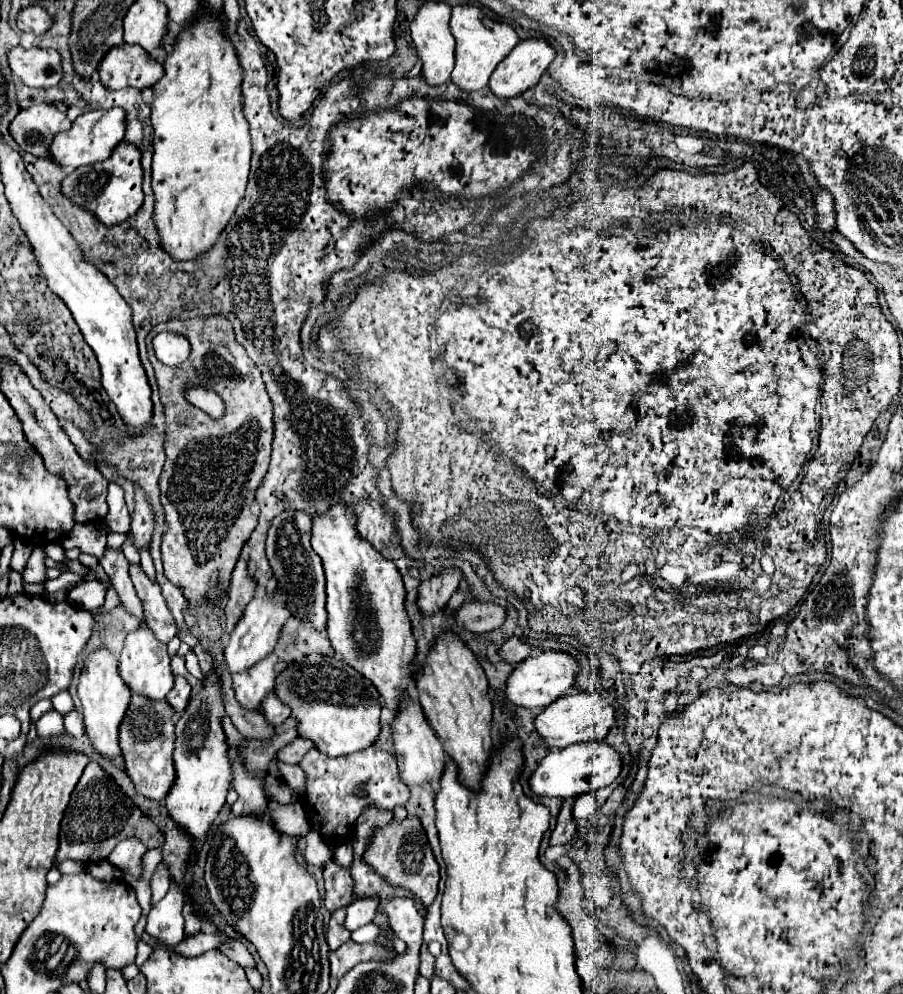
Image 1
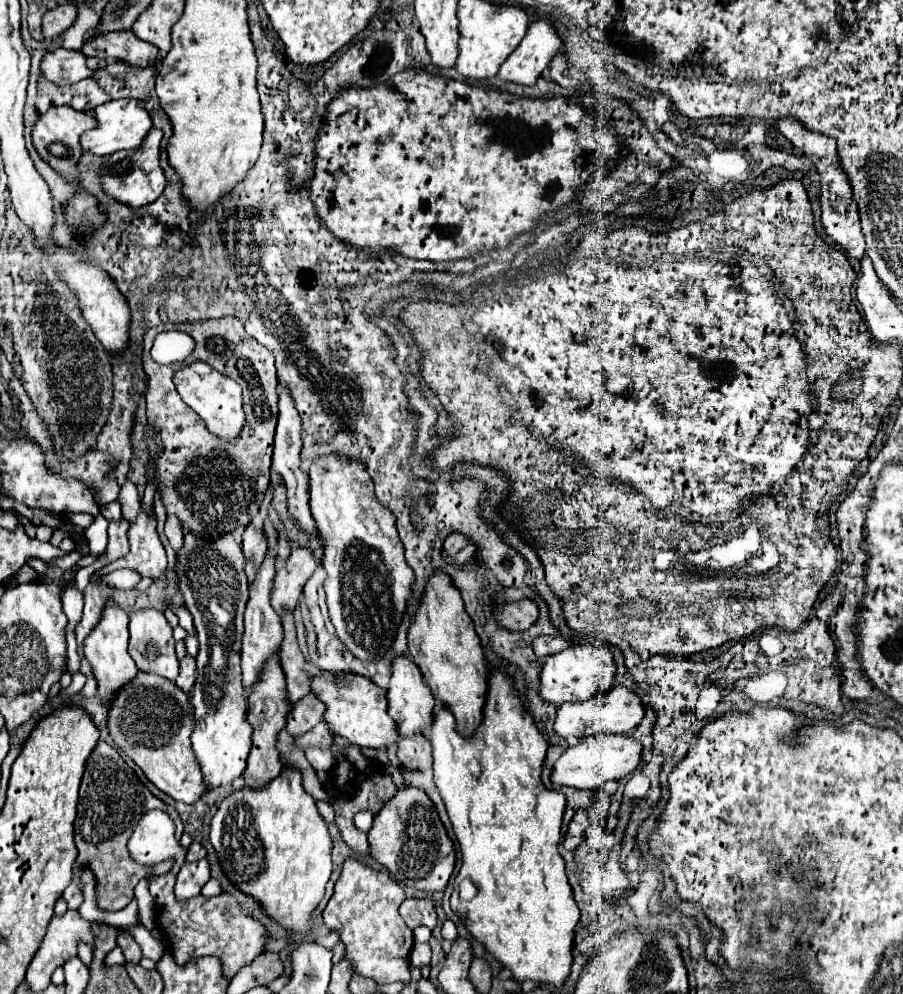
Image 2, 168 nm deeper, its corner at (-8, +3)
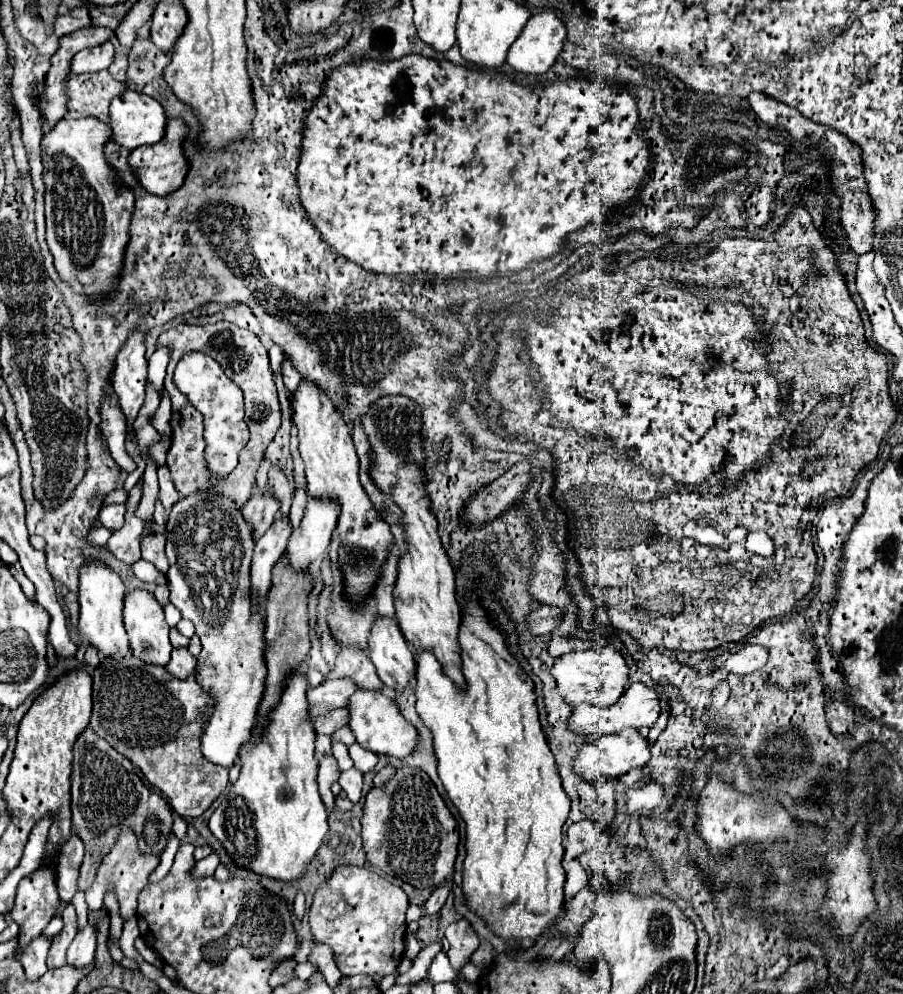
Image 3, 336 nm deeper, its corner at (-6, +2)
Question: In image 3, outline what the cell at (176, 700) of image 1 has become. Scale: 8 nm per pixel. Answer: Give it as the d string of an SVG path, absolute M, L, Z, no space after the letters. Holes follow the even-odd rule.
M173 648L171 660L165 664L165 668L177 678L185 678L195 670L195 666L197 666L197 660L189 654L187 648Z

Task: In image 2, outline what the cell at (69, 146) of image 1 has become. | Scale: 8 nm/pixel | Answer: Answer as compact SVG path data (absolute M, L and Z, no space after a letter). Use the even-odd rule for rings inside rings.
M135 99L107 101L107 103L95 107L93 115L97 119L97 127L93 127L93 129L89 129L89 131L85 131L81 135L81 147L83 147L85 153L93 153L93 155L99 155L99 157L111 155L115 151L139 147L141 141L143 141L143 137L151 129L151 117L149 117L149 113L143 107L139 107L139 103Z

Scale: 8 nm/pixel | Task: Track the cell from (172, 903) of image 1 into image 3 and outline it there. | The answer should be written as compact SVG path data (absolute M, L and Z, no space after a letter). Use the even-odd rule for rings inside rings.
M211 852L207 858L203 858L203 860L199 860L199 862L195 864L195 868L193 868L193 876L197 876L197 878L213 876L213 872L215 872L215 868L217 868L219 864L221 864L219 854L217 854L217 852Z

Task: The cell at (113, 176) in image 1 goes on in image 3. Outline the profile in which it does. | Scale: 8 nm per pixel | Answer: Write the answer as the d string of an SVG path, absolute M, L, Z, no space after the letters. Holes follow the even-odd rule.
M169 120L167 124L167 132L165 132L165 138L157 144L149 144L149 146L141 146L141 148L135 148L129 156L129 164L135 168L135 174L139 178L139 182L143 184L143 188L151 194L157 194L157 196L167 196L171 192L175 192L187 172L189 172L189 160L185 158L183 154L183 142L185 142L185 136L187 136L189 128L183 120Z

